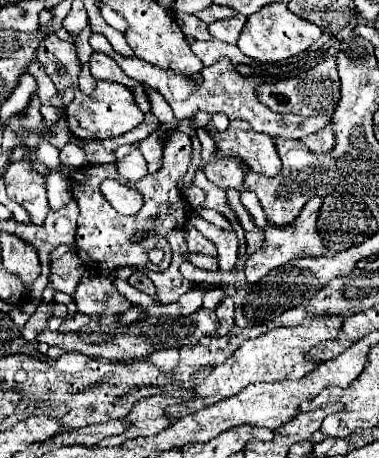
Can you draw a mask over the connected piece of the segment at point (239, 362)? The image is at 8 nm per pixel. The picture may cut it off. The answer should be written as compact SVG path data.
M328 315L328 317L316 317L310 321L304 321L298 327L280 327L280 329L272 329L256 339L248 339L244 341L230 359L226 359L226 363L218 365L212 369L212 373L200 383L196 385L192 391L196 393L196 399L188 399L184 403L178 405L168 405L164 409L164 415L170 419L170 423L176 423L178 419L182 419L184 415L190 415L198 409L204 409L208 405L214 405L222 399L228 399L236 393L240 393L244 387L256 383L256 381L264 381L264 383L276 383L276 381L286 381L286 379L300 379L304 377L308 371L312 371L314 363L306 361L306 353L318 345L320 341L334 341L338 337L338 327L340 327L340 317L336 315Z

